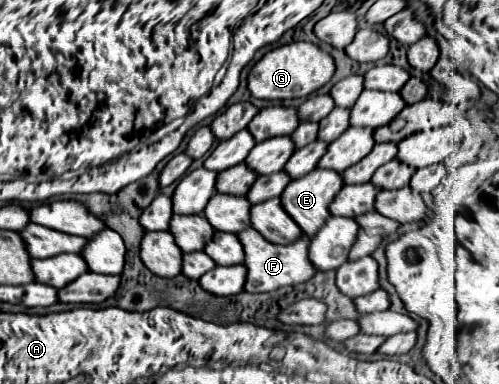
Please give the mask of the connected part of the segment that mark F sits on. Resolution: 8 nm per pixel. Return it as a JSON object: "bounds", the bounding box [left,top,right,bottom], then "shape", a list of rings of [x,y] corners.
{"bounds":[240,228,314,292],"shape":[[[248,228],[244,232],[240,232],[240,242],[244,246],[246,252],[246,260],[244,266],[248,268],[248,278],[246,278],[246,292],[272,292],[284,286],[296,286],[302,282],[308,282],[314,276],[314,268],[308,260],[308,238],[302,236],[300,242],[288,244],[288,246],[280,246],[280,244],[272,244],[266,238],[262,238],[254,228]]]}

